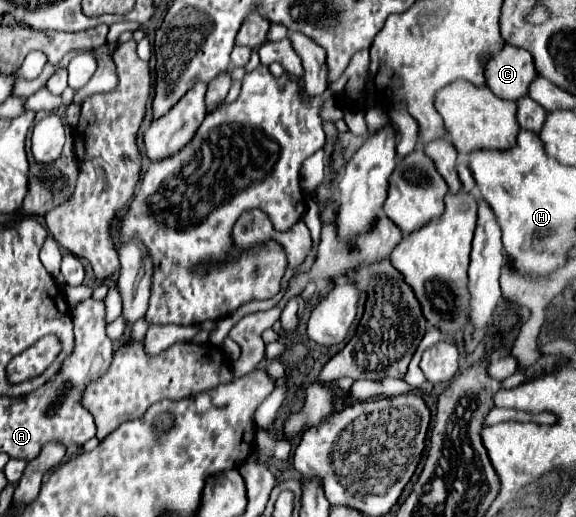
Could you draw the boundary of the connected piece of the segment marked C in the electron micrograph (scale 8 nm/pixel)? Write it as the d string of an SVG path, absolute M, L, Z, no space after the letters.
M503 43L497 55L485 61L485 79L487 87L503 99L515 101L527 95L529 83L537 77L533 57L509 43Z

